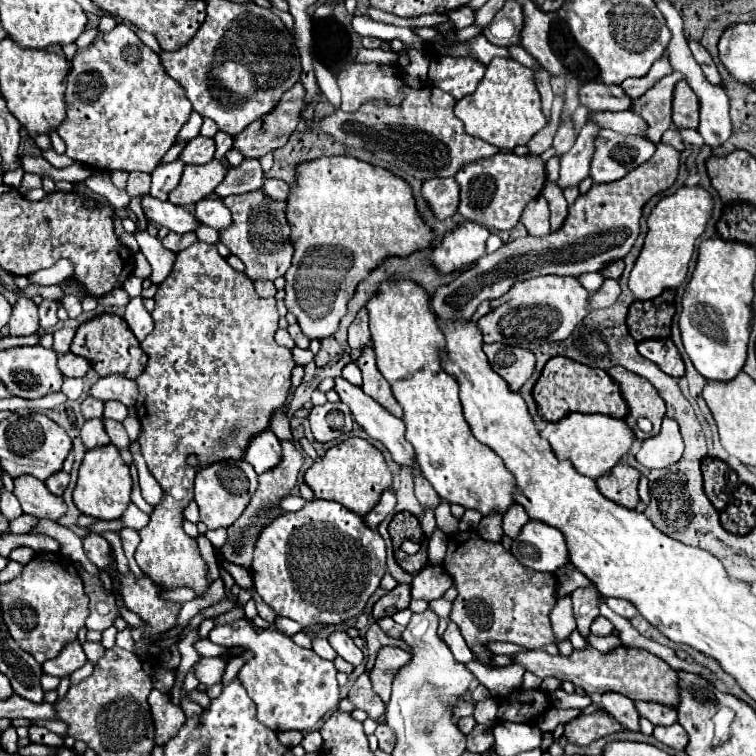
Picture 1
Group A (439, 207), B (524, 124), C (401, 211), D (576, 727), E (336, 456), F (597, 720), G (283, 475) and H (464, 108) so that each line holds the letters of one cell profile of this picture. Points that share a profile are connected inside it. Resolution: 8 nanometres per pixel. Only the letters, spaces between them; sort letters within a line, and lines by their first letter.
A
B H
C
D F
E
G

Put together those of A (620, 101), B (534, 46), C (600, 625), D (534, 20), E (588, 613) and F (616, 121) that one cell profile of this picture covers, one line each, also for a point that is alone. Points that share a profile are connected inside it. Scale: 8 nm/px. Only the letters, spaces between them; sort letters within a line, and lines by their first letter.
A
B D
C
E
F

